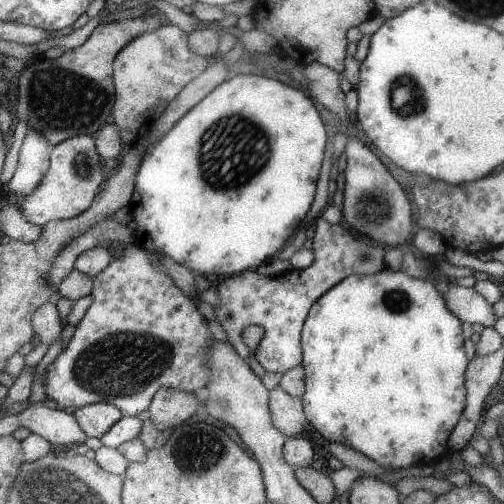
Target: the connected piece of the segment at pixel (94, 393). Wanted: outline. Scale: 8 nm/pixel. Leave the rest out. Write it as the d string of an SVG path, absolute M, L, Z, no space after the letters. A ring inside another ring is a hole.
M131 244L124 256L114 260L108 270L94 277L94 304L77 326L75 335L58 360L48 368L48 396L64 407L83 409L94 403L112 403L127 415L148 410L155 394L162 388L193 392L210 382L210 344L212 332L200 316L198 306L186 296L158 266L153 255Z

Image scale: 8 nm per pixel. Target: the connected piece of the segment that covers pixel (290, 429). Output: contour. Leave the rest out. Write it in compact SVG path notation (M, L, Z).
M277 385L270 391L272 422L288 437L301 436L308 428L302 398L292 398L284 388Z

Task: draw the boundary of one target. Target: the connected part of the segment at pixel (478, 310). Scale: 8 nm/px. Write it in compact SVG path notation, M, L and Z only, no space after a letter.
M450 284L445 288L448 306L455 315L459 315L462 322L482 324L492 327L497 320L493 304L484 296L476 292L475 288Z

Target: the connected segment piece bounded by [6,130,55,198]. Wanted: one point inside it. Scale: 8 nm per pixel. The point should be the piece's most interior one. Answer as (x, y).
(35, 162)

